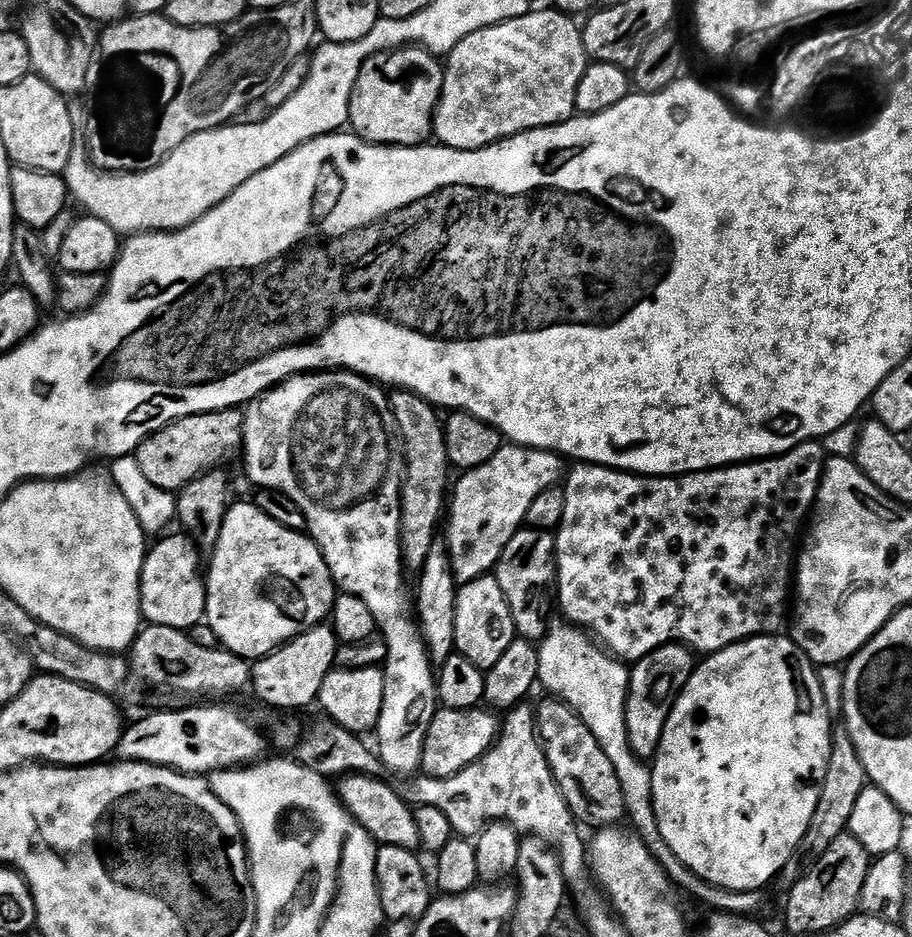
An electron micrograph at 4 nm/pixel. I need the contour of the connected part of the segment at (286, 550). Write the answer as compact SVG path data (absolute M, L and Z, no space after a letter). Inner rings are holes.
M249 502L249 504L233 503L225 514L225 521L222 522L221 534L218 536L218 542L215 549L210 552L212 565L206 568L206 587L208 590L208 601L204 607L206 623L212 627L217 641L229 652L233 652L236 656L241 656L243 660L255 662L261 656L269 656L275 648L281 648L283 644L288 643L298 634L302 634L306 630L310 630L314 626L325 623L331 617L332 607L338 595L336 583L332 581L330 570L326 566L326 562L322 558L322 554L318 550L318 546L313 542L312 537L303 531L295 528L287 528L282 526L282 522L278 522L274 518L270 518L270 514L266 514L260 509L259 504Z

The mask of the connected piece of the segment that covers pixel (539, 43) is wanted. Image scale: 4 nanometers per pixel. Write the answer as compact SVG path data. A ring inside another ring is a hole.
M552 6L541 12L526 12L462 38L446 57L442 94L432 120L435 139L443 147L473 152L532 128L565 124L577 115L578 82L582 82L590 63L581 25L575 24L569 13Z

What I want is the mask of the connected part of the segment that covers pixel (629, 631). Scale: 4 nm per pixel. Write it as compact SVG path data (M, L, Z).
M809 442L800 444L796 448L792 448L789 452L783 452L780 456L773 456L766 460L753 460L742 464L729 464L726 468L712 468L708 472L687 472L684 476L642 476L635 472L622 472L619 468L607 468L601 464L585 464L583 462L575 465L576 469L567 473L566 479L563 481L562 487L566 494L566 510L562 514L562 522L560 527L555 529L556 538L556 590L558 593L558 608L564 611L563 619L567 623L574 624L578 628L583 628L585 632L591 634L607 651L611 652L617 660L625 662L635 662L646 658L654 650L658 650L664 644L683 644L689 649L695 650L700 654L711 654L721 652L726 646L737 644L743 640L749 640L752 636L770 636L781 631L780 628L785 627L786 617L789 615L790 597L794 592L794 565L798 555L798 541L801 539L802 531L800 527L809 519L810 513L813 511L816 502L816 492L820 489L820 479L824 473L824 461L826 459L826 451L824 452L823 443Z

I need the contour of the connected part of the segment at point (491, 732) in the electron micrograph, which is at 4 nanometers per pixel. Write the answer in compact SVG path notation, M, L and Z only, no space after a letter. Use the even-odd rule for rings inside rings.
M484 706L466 710L441 707L430 722L430 730L426 734L426 746L420 763L423 775L434 778L453 776L478 758L482 758L482 754L492 749L493 742L500 735L501 721L498 716L496 720L496 716L495 711Z

